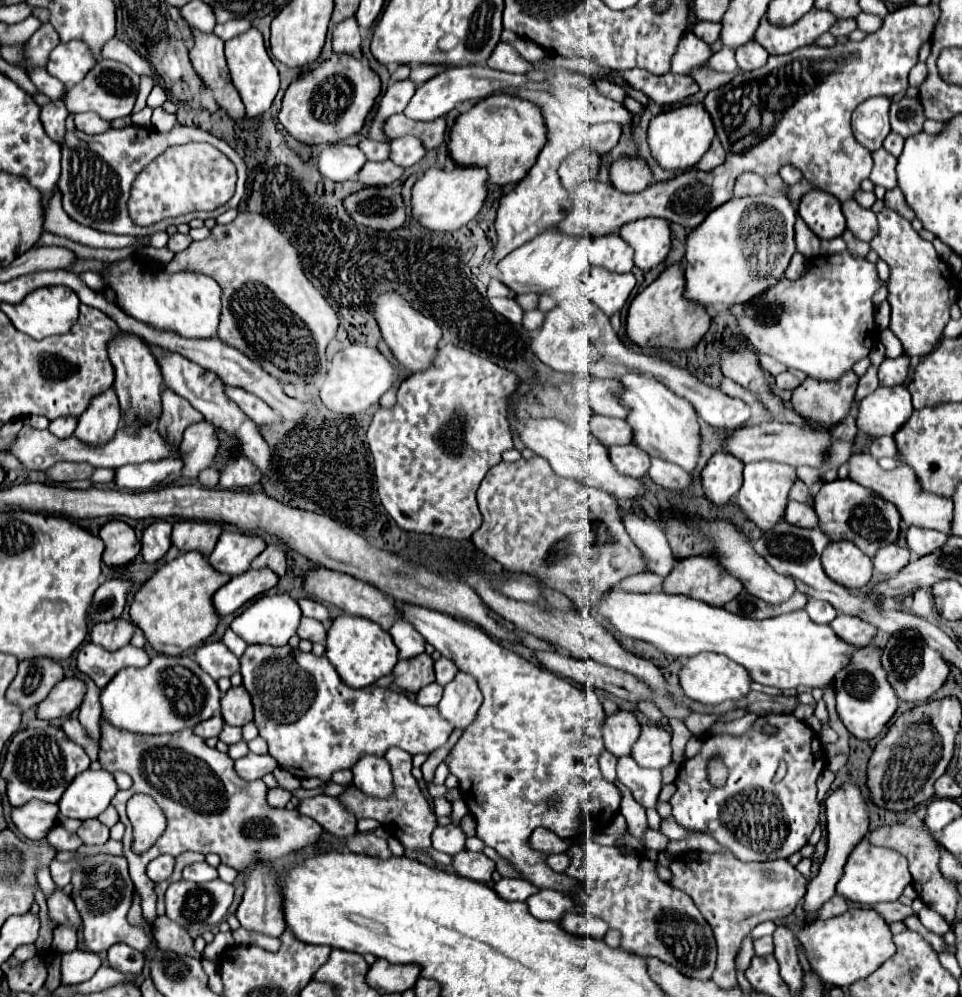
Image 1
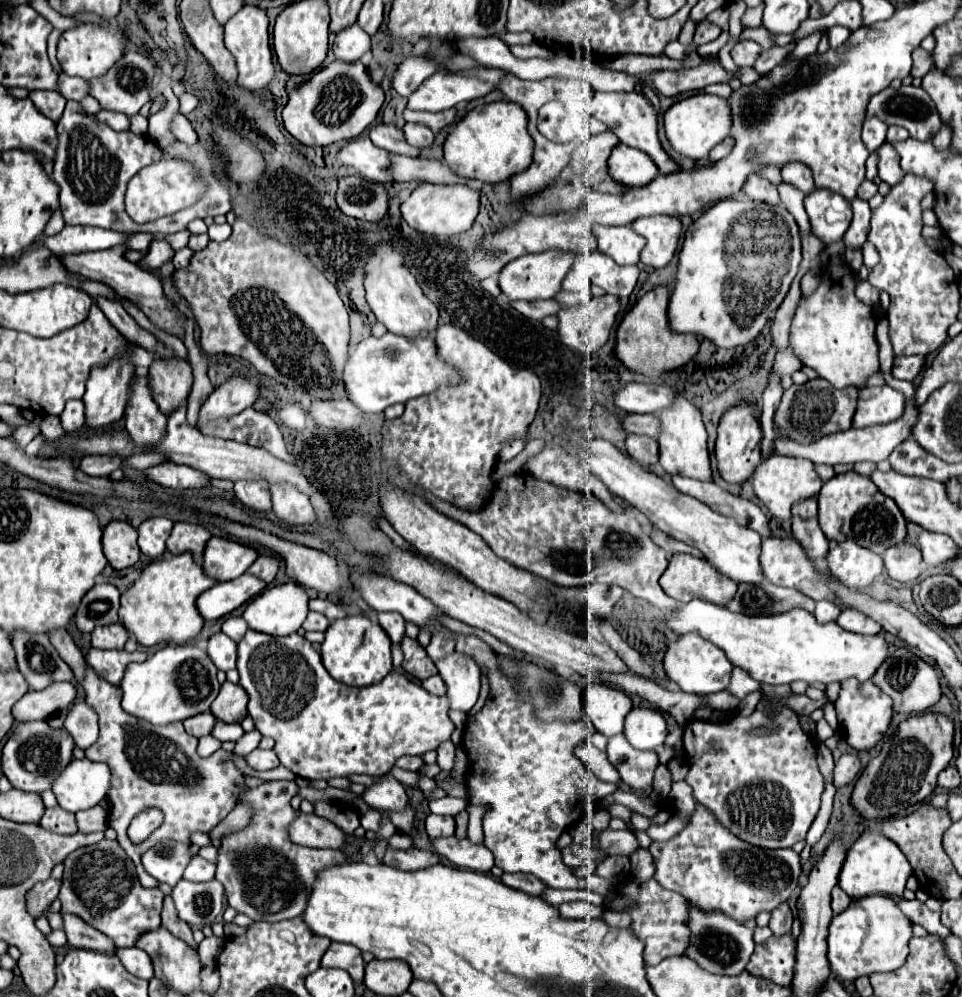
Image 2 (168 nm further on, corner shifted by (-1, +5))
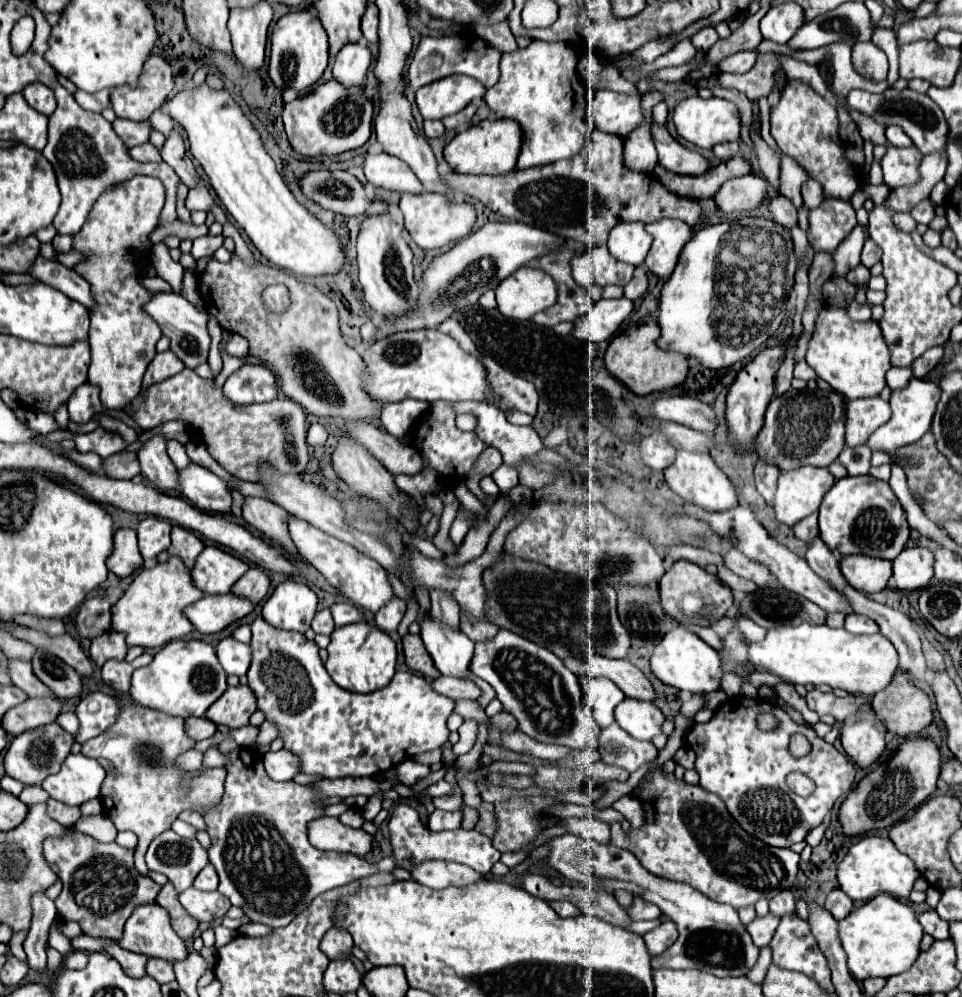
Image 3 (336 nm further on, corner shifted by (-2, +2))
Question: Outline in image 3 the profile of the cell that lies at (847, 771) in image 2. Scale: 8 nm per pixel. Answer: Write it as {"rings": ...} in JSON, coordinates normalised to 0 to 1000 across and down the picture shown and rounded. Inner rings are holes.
{"rings":[[[757,700],[742,714],[738,724],[721,726],[715,732],[713,746],[723,754],[723,774],[728,776],[728,788],[734,794],[748,798],[761,820],[780,839],[809,851],[821,851],[823,847],[834,845],[844,830],[854,826],[867,804],[886,790],[890,778],[890,768],[879,756],[873,756],[865,746],[848,738],[844,730],[827,726],[809,708],[788,700]],[[790,714],[809,714],[809,732],[788,732],[786,718]],[[825,734],[832,734],[842,742],[842,756],[834,760],[825,760],[821,756],[819,742]],[[821,774],[834,774],[848,784],[844,798],[834,800],[819,790],[817,778]]]}

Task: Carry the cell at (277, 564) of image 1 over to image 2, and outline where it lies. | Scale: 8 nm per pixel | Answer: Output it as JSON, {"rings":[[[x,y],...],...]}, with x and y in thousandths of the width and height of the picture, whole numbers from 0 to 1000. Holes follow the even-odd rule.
{"rings":[[[269,557],[267,563],[261,567],[261,571],[257,571],[257,575],[273,581],[275,585],[282,585],[288,577],[290,571],[290,563],[284,557]]]}

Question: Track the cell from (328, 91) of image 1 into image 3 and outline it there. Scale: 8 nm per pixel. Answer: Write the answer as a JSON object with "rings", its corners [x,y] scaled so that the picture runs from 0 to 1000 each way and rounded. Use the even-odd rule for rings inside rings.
{"rings":[[[341,80],[331,84],[320,96],[312,96],[295,106],[295,128],[301,140],[301,146],[314,156],[333,156],[333,154],[356,154],[360,150],[374,148],[383,142],[387,132],[389,104],[380,98],[376,86],[358,86],[351,80]]]}

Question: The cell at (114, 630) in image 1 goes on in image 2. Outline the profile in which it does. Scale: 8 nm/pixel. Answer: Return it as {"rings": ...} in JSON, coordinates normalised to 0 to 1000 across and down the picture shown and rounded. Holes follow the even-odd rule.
{"rings":[[[126,625],[111,627],[111,629],[101,629],[95,635],[95,647],[99,651],[128,651],[134,635]]]}

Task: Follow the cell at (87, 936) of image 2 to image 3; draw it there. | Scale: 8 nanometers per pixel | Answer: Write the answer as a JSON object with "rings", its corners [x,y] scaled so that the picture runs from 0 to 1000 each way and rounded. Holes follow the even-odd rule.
{"rings":[[[108,947],[108,955],[114,957],[119,963],[123,963],[125,969],[127,969],[127,973],[129,973],[133,979],[146,981],[146,979],[152,977],[152,975],[150,975],[150,967],[152,967],[154,959],[141,957],[141,955],[135,955],[135,953],[129,953],[129,951],[121,949],[121,947]]]}

